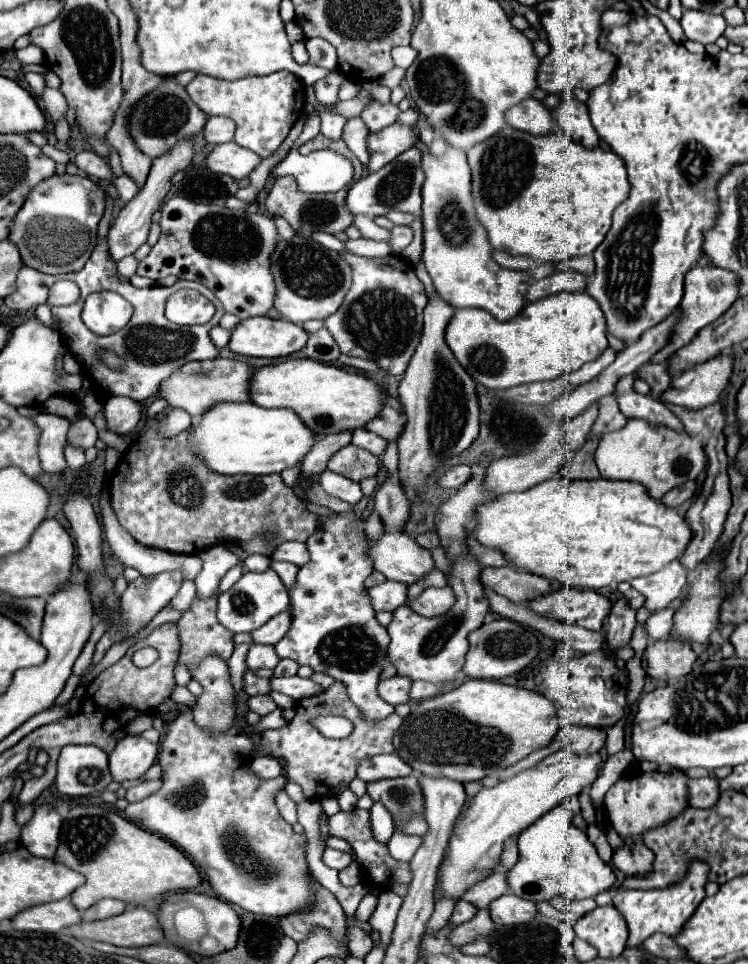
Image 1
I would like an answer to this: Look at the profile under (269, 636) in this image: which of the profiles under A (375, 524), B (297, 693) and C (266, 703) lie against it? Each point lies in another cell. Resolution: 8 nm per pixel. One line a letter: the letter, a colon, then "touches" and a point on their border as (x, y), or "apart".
A: apart
B: apart
C: apart

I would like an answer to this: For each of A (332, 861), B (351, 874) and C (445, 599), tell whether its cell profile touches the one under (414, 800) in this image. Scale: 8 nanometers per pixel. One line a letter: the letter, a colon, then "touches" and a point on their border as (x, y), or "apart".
A: apart
B: apart
C: apart

